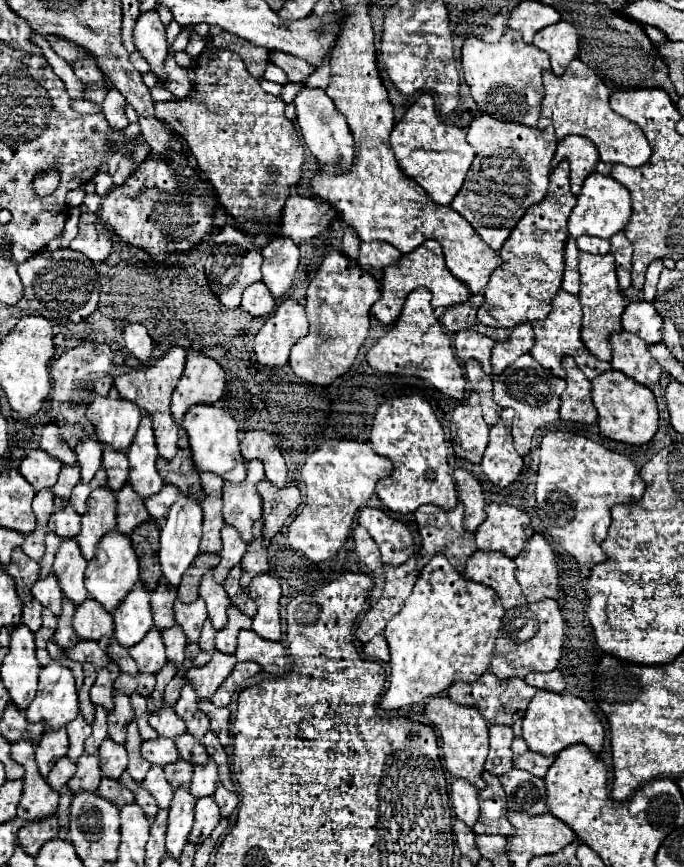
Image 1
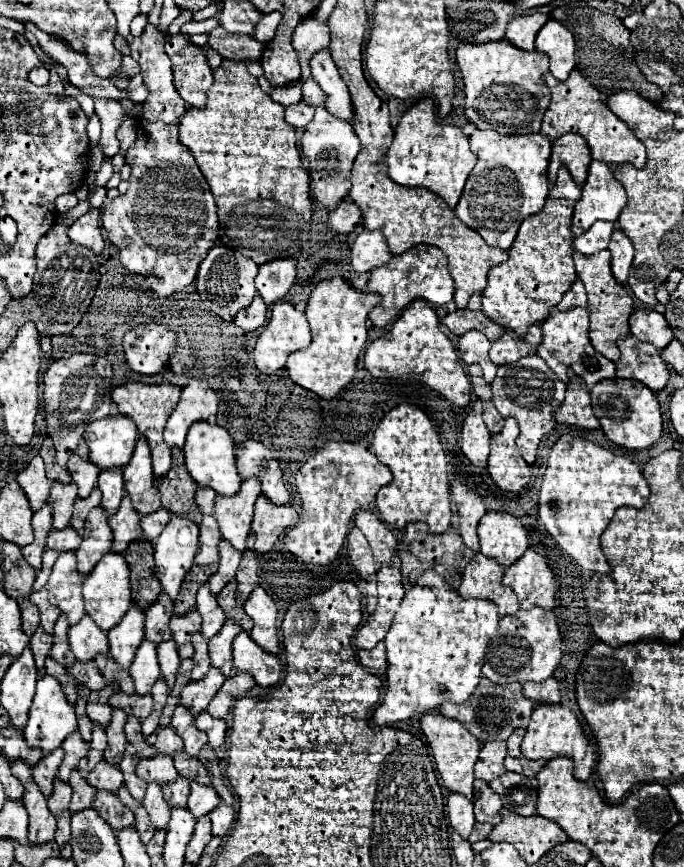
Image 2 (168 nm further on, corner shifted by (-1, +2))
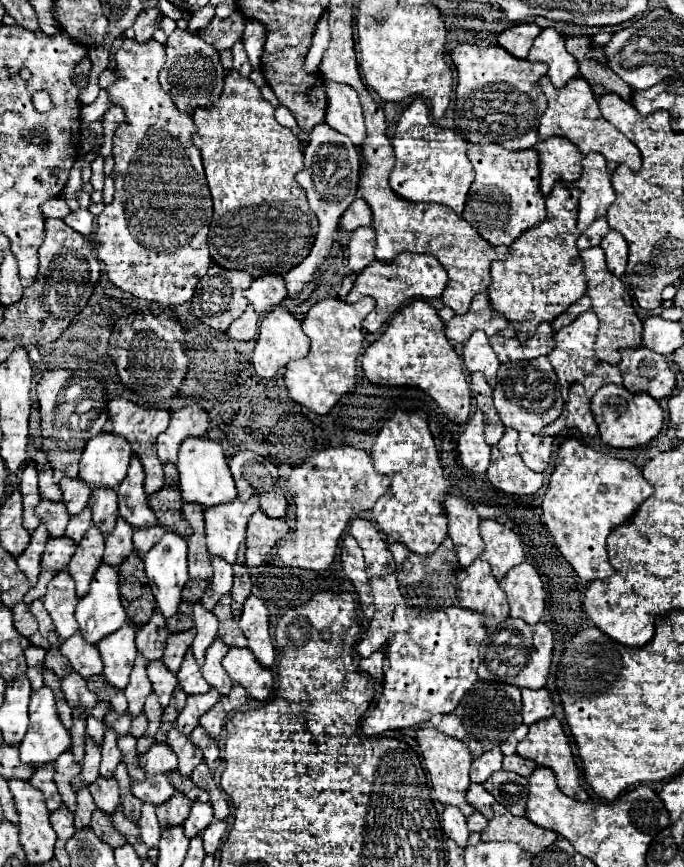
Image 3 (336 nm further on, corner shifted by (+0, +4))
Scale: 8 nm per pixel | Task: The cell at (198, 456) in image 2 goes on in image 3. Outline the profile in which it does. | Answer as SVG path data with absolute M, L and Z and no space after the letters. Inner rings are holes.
M187 438L177 454L177 472L179 472L179 490L183 502L193 502L203 508L219 506L237 498L235 482L231 478L227 458L221 446L207 438Z

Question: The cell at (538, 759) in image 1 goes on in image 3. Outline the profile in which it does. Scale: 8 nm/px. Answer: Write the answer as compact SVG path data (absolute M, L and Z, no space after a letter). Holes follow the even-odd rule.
M503 756L503 770L515 772L519 776L531 776L531 772L537 768L537 764L533 760L521 758L521 756Z

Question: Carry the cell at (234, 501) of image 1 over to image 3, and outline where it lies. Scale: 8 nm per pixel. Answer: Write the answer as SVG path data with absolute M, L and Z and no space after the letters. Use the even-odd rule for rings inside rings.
M239 498L229 502L229 504L221 504L221 506L211 506L205 508L203 518L205 518L205 542L207 542L207 550L211 556L219 556L229 564L235 564L235 556L239 550L239 544L245 540L245 530L247 530L247 520L259 510L259 498L249 498L247 502L241 502Z

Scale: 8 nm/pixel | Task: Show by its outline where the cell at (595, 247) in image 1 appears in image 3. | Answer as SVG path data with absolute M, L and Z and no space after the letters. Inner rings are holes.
M597 218L579 238L577 238L577 248L579 250L585 250L585 248L591 248L591 246L599 246L601 238L609 232L609 224L605 218Z

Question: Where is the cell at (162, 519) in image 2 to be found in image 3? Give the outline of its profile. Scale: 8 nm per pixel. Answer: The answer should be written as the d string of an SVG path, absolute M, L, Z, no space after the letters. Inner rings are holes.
M153 526L153 528L137 528L133 534L133 548L139 556L145 556L159 540L161 534L165 534L165 530L161 526Z

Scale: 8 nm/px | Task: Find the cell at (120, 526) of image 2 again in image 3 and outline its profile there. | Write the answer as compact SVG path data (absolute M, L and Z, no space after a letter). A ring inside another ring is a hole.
M117 520L115 530L109 536L105 536L103 562L113 568L119 568L121 562L133 552L131 536L133 536L133 528L125 520Z

